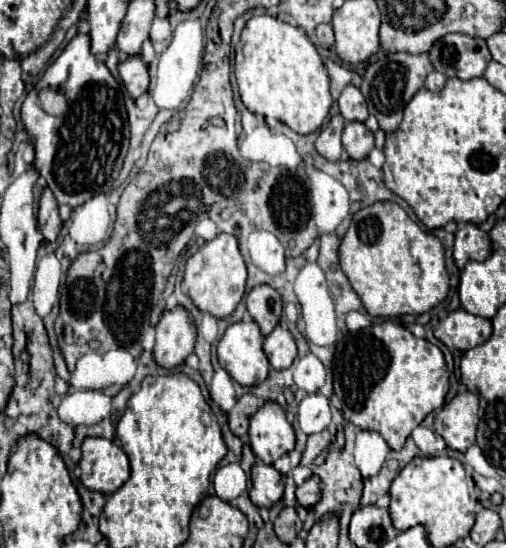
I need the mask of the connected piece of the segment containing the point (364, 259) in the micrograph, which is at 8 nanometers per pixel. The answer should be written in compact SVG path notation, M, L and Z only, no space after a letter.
M379 201L357 211L341 241L339 255L343 273L347 275L353 291L359 295L367 313L373 317L399 317L407 313L421 315L447 297L449 275L445 269L441 241L433 233L427 233L417 223L413 223L403 211L403 207L393 201Z

